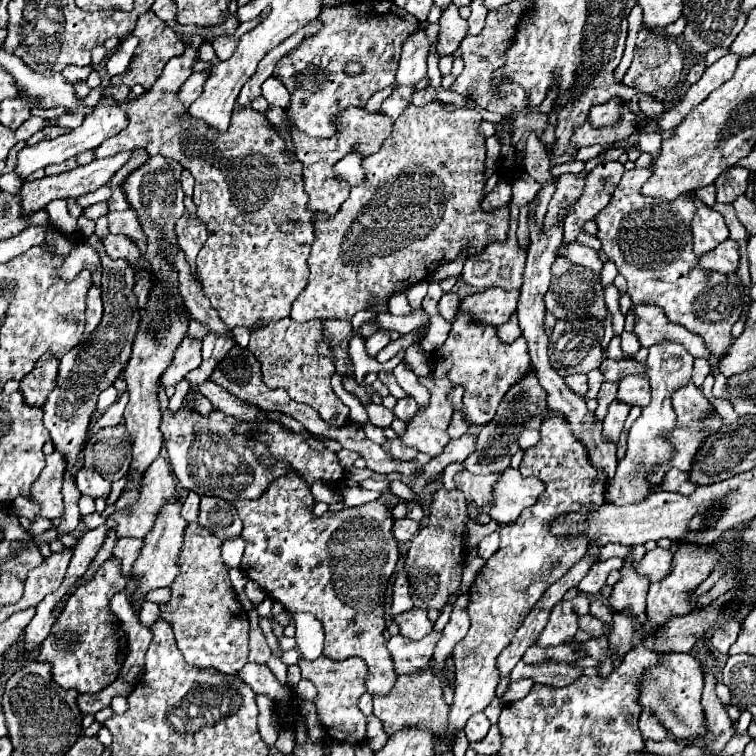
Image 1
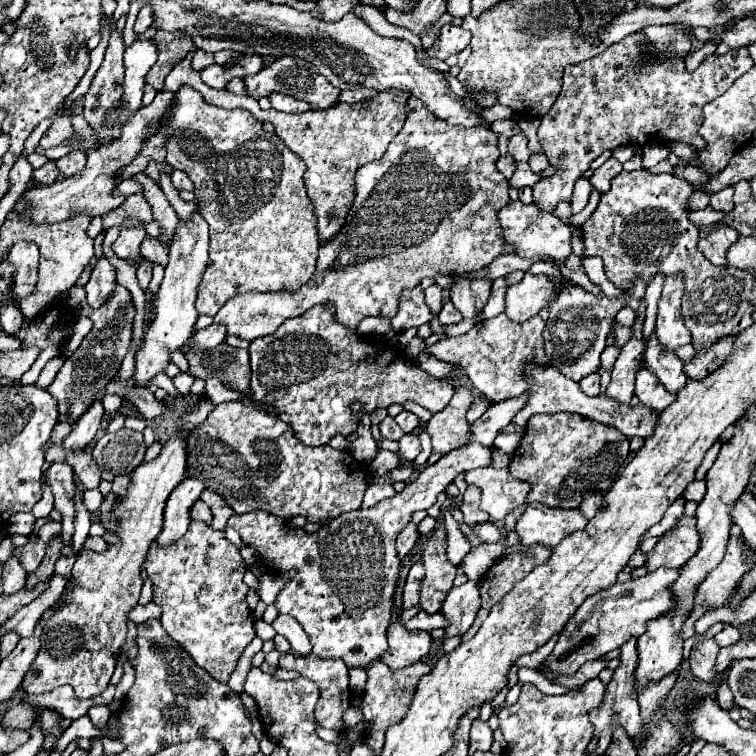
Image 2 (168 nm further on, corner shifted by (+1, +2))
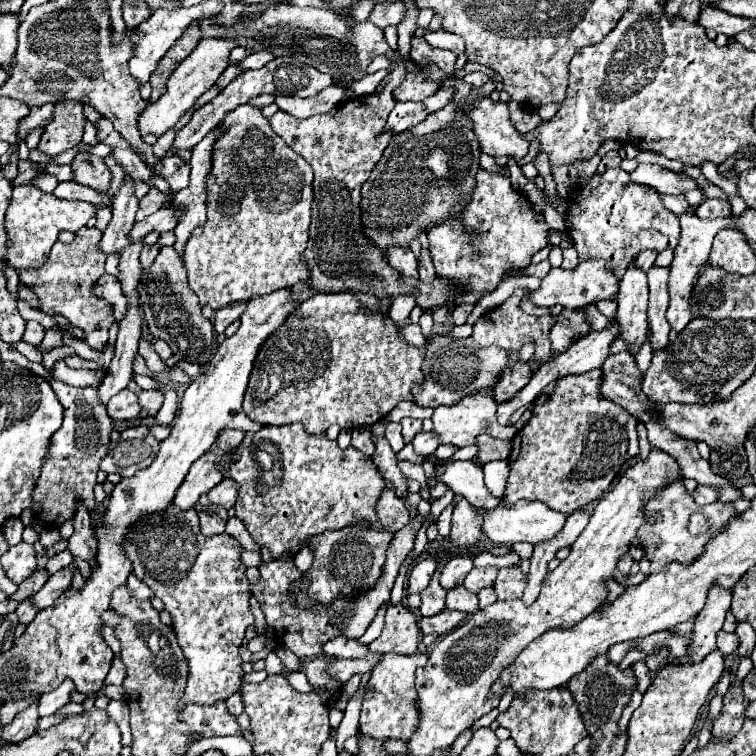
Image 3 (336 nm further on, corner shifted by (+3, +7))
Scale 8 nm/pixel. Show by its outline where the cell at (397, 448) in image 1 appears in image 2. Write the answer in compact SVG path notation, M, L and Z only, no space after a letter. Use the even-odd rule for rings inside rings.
M405 434L405 436L399 440L399 454L401 454L407 462L413 462L419 452L421 452L421 444L419 444L419 438L417 438L415 434Z

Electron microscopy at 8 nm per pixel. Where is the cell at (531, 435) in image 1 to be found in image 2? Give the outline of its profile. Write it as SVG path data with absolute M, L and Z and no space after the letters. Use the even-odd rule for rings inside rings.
M499 433L493 442L493 446L501 450L503 453L513 454L519 447L521 438L522 435L519 433Z

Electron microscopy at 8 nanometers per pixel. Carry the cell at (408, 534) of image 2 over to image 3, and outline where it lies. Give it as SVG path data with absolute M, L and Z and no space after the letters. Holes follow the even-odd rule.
M405 525L403 529L399 529L393 535L393 541L389 543L387 549L387 561L383 567L383 579L379 579L379 583L371 589L371 595L363 595L363 599L337 599L333 603L333 607L315 607L315 611L295 611L295 607L291 607L291 595L287 595L291 583L295 583L295 579L299 579L299 571L295 569L293 561L281 561L275 559L271 563L261 563L259 565L259 573L261 579L259 583L253 587L253 595L259 599L261 609L265 613L267 625L275 627L279 641L289 647L299 659L313 659L319 657L323 653L323 643L327 643L327 639L339 637L339 635L347 635L351 639L359 639L365 629L369 627L369 623L373 621L377 609L389 601L389 593L391 587L395 583L399 565L403 563L403 559L407 557L407 553L413 549L413 539L415 539L415 527L413 525Z

